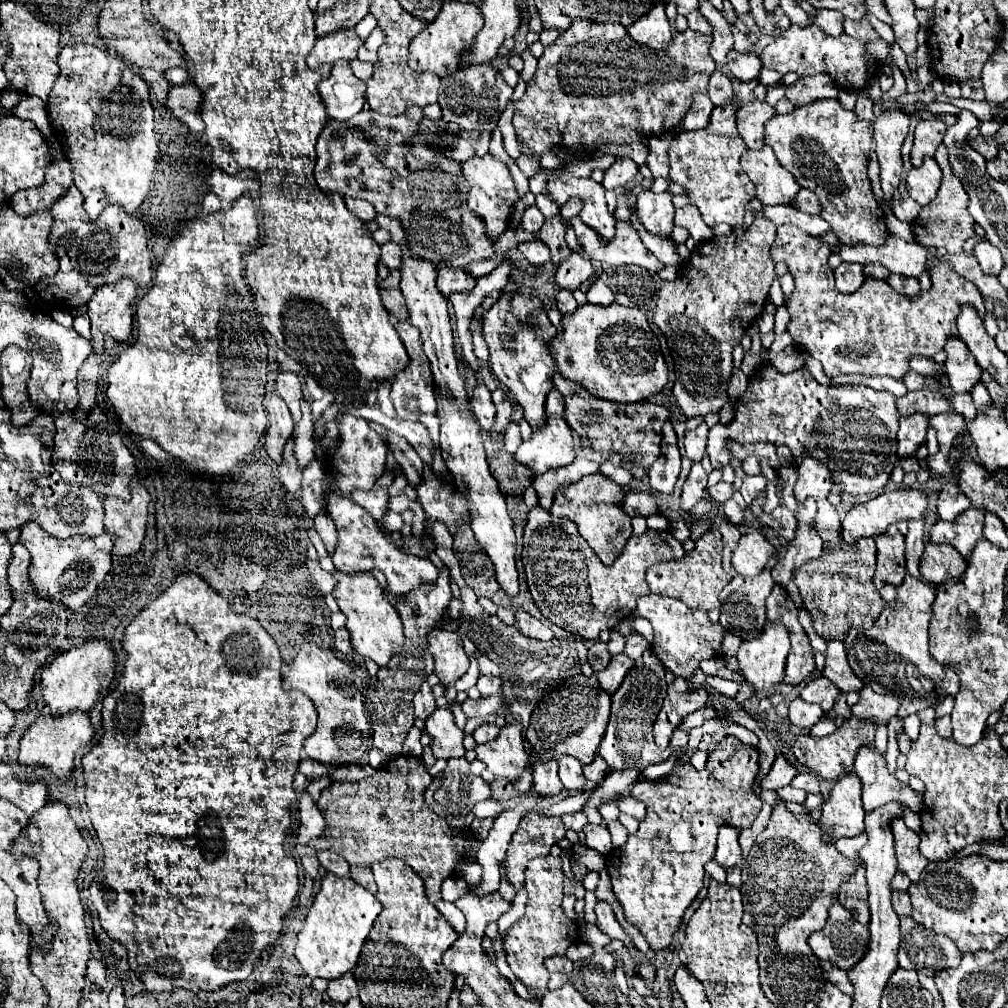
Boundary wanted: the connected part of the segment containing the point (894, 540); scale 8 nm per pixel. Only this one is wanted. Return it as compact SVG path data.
M896 525L888 527L888 531L876 537L878 545L878 569L874 573L874 585L880 589L890 583L898 587L906 575L906 559L904 559L904 535L896 529Z

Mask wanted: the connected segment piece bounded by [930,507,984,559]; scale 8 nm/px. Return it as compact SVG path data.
M966 509L954 521L938 521L932 527L932 543L952 543L964 559L972 553L972 547L980 541L984 529L984 509Z

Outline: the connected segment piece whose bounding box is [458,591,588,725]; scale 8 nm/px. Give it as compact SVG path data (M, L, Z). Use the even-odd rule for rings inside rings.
M470 591L470 595L460 595L462 609L458 617L458 633L468 635L470 641L476 645L476 649L486 655L488 659L496 661L496 665L502 671L502 691L504 701L510 705L506 711L508 719L520 719L524 725L530 723L532 711L536 703L548 695L548 691L556 689L562 681L574 677L580 673L582 663L586 663L586 647L582 641L562 641L562 639L550 639L550 641L534 641L526 635L522 635L516 627L508 627L492 619L476 601L476 595Z

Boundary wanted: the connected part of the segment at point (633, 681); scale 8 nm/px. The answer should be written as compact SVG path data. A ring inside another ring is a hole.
M646 649L644 655L634 663L632 671L628 671L628 675L624 677L620 689L612 695L612 715L608 721L604 743L600 745L598 751L598 755L608 763L610 771L636 769L642 773L648 765L662 763L670 757L670 753L668 755L660 753L652 737L652 725L662 707L666 687L668 685L664 681L664 665L660 663L652 649Z

